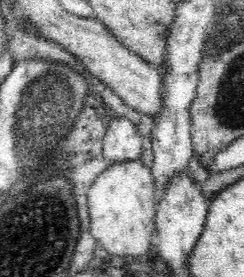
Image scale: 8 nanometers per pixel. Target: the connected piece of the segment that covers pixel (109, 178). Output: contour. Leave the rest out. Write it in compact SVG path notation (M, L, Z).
M139 159L115 163L97 175L86 193L91 235L110 255L154 253L157 189L151 169Z

